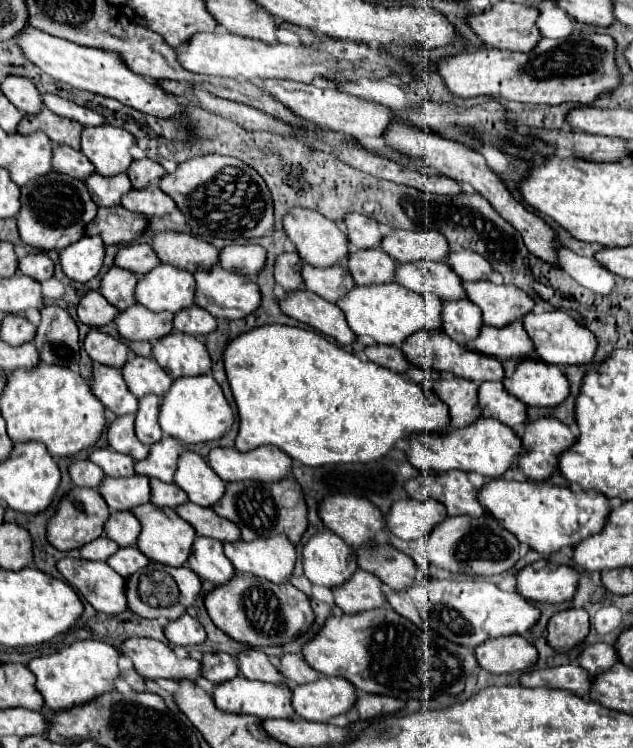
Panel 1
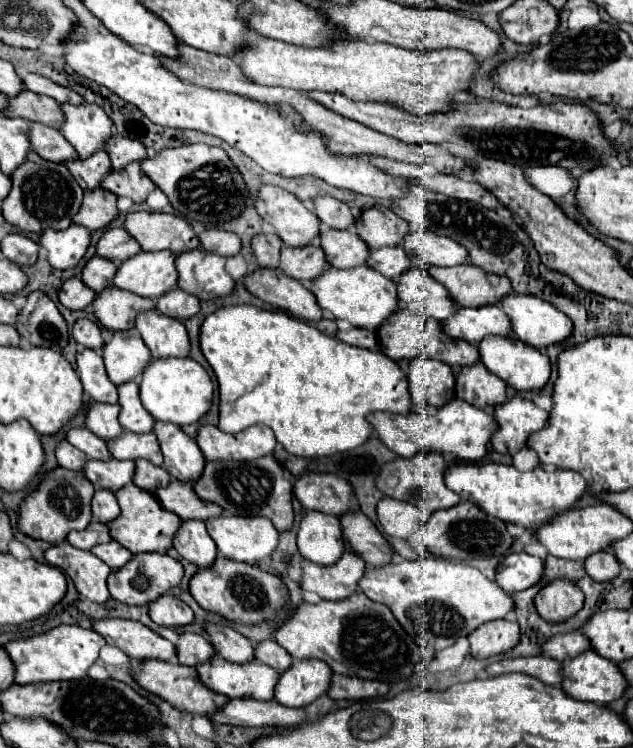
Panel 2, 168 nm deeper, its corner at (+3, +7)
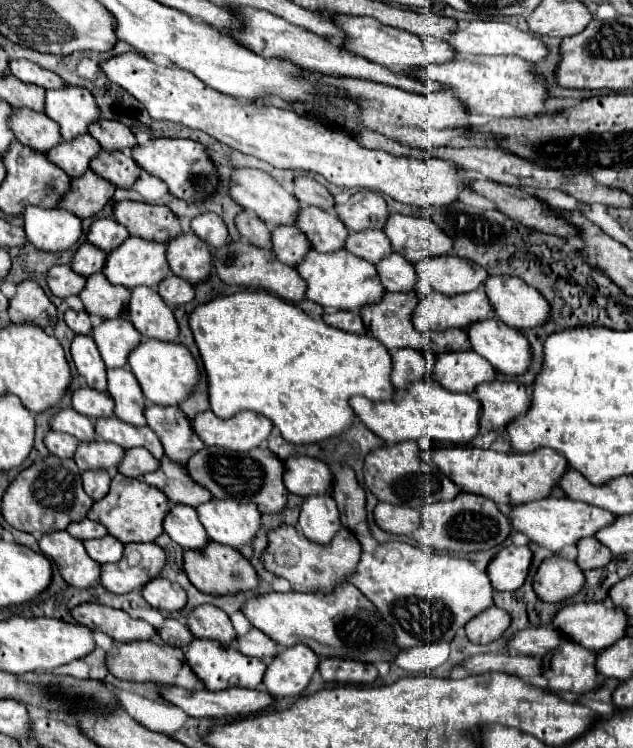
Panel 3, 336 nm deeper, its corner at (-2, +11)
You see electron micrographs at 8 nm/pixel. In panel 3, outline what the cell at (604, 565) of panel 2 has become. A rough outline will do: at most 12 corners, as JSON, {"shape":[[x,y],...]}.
{"shape":[[596,538],[580,540],[576,564],[604,568],[612,552]]}

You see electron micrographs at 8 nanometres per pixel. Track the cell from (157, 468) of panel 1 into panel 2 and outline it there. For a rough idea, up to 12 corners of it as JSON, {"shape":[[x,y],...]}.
{"shape":[[123,432],[109,440],[117,460],[145,458],[163,464],[159,442],[149,434]]}

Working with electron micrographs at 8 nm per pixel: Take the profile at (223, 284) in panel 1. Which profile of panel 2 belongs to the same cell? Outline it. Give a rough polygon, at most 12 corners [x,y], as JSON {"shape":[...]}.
{"shape":[[203,248],[175,258],[177,288],[211,300],[233,292],[225,258]]}

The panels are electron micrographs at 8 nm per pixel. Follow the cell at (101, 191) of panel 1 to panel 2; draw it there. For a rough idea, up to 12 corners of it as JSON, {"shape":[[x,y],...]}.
{"shape":[[105,150],[87,160],[63,162],[83,190],[99,186],[111,172]]}

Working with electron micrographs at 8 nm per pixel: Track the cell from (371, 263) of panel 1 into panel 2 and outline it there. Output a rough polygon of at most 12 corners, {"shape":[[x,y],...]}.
{"shape":[[321,230],[319,246],[335,268],[365,264],[355,230]]}

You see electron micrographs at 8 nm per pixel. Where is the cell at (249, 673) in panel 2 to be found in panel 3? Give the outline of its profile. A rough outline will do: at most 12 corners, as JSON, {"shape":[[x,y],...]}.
{"shape":[[196,638],[186,660],[208,690],[256,688],[266,664]]}

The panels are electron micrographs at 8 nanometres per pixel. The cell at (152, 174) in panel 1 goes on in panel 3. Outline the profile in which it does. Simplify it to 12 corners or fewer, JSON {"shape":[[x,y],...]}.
{"shape":[[98,120],[88,130],[106,152],[128,152],[138,140],[118,120]]}

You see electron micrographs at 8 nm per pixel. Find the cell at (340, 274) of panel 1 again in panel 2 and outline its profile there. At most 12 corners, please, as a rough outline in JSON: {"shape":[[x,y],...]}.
{"shape":[[315,244],[281,248],[279,270],[309,284],[325,270]]}

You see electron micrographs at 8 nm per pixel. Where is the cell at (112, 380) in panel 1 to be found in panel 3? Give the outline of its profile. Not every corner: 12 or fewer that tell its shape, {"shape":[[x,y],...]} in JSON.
{"shape":[[90,336],[72,340],[86,386],[106,392],[106,364]]}

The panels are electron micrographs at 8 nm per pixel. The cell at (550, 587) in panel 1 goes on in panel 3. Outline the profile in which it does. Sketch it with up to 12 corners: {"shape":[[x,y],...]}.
{"shape":[[508,546],[488,564],[496,590],[518,590],[532,552]]}

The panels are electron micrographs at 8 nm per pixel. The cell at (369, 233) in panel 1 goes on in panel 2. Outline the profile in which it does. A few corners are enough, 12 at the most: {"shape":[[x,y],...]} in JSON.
{"shape":[[315,196],[321,226],[351,228],[351,208],[331,196]]}

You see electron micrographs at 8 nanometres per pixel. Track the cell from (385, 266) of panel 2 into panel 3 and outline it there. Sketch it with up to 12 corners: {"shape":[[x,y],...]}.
{"shape":[[380,230],[350,232],[346,250],[378,264],[394,252]]}

